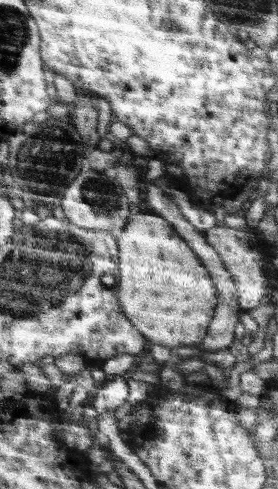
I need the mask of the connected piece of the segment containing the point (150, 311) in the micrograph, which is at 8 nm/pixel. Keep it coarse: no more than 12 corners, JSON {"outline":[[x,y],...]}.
{"outline":[[170,221],[119,236],[129,321],[167,348],[201,342],[215,284]]}

